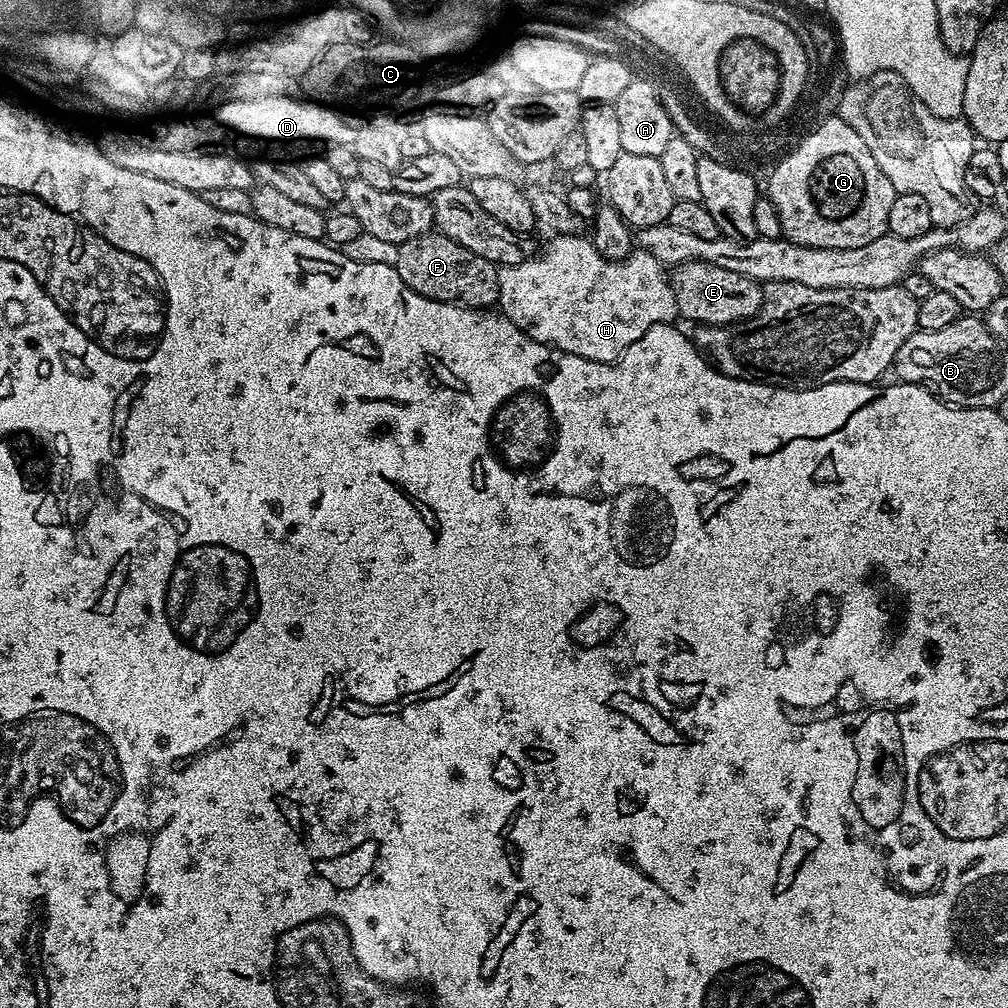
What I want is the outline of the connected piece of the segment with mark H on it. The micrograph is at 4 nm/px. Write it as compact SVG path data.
M583 235L553 236L547 241L548 249L545 250L544 256L536 256L533 260L532 257L525 259L523 264L515 264L513 268L500 268L498 271L498 294L500 295L498 308L506 319L514 322L514 326L518 326L530 338L534 338L538 342L548 344L550 347L562 350L566 354L574 354L603 364L612 364L620 359L620 355L626 349L634 346L634 342L638 342L638 338L642 338L642 334L646 334L646 330L650 330L650 326L670 324L677 319L678 313L674 302L674 290L665 265L660 264L658 258L654 258L649 252L634 250L628 255L627 260L607 260L602 258L602 254L598 254L595 243L591 239L584 239Z

